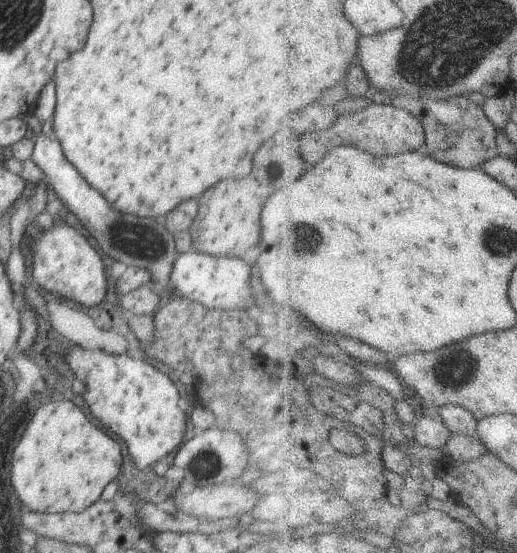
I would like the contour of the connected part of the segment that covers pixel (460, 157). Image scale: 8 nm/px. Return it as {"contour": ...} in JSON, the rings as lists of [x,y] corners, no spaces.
{"contour":[[[469,95],[453,96],[449,100],[397,96],[392,105],[412,112],[425,125],[428,141],[422,150],[438,161],[466,169],[484,168],[485,163],[501,153],[495,123],[486,113],[485,106],[477,105]]]}

